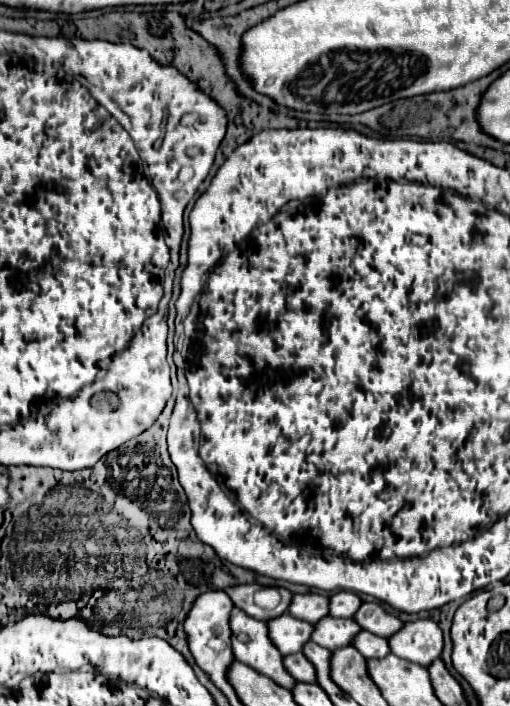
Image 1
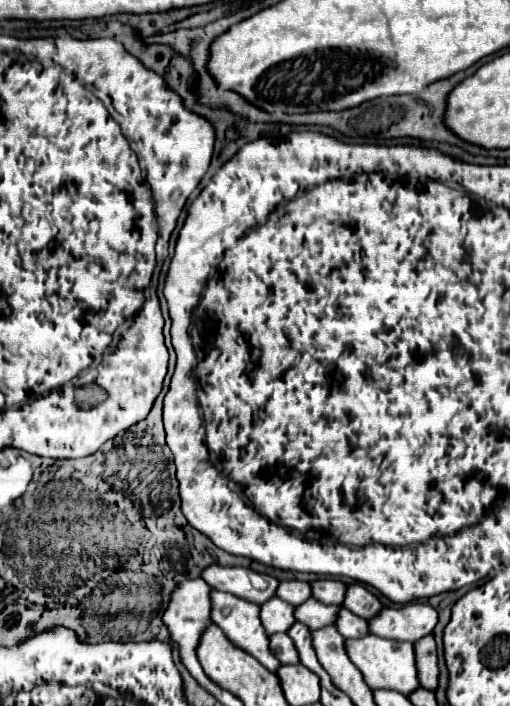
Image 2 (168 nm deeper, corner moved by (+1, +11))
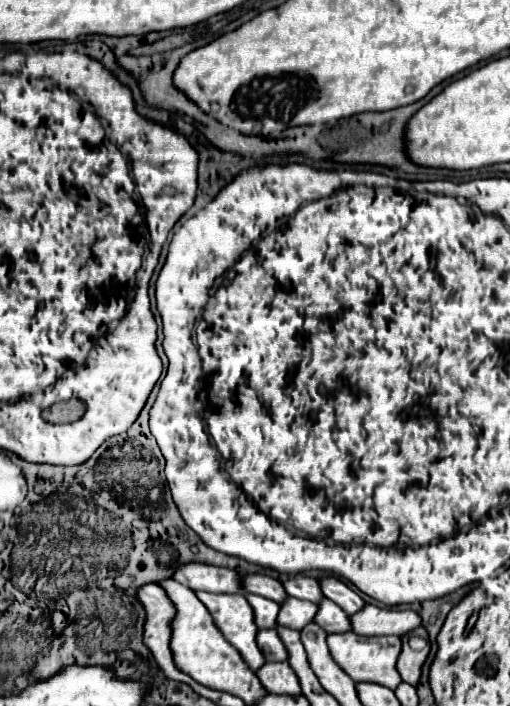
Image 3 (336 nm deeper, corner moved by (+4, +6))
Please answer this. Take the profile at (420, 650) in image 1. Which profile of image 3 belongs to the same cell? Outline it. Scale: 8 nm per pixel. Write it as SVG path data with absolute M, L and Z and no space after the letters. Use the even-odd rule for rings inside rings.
M366 604L350 616L350 624L360 636L402 636L420 626L420 616L412 610L388 610Z

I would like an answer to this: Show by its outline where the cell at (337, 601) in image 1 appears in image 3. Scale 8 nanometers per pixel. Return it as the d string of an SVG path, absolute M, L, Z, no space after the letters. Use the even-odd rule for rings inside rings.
M296 574L296 576L288 576L282 580L282 586L286 590L288 596L300 598L300 600L310 600L310 602L320 602L322 592L320 592L320 584L316 578L304 576L304 574Z

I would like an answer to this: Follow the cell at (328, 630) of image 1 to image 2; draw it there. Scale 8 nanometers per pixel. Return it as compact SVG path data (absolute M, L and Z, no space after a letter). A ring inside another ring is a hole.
M309 599L303 605L295 607L297 621L305 623L311 631L323 629L325 625L335 625L339 611L341 611L341 605L325 605L317 599Z

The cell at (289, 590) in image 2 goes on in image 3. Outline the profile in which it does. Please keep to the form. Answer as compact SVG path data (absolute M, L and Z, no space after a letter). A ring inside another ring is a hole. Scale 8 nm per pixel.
M242 574L242 580L246 580L246 594L260 594L268 600L274 600L274 602L282 602L286 596L282 584L272 578L272 576L266 576L266 574Z

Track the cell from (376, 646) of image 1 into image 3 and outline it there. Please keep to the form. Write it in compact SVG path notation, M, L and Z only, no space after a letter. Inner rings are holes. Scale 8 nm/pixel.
M322 598L322 602L318 602L318 614L314 616L314 622L328 634L350 630L350 618L328 598Z

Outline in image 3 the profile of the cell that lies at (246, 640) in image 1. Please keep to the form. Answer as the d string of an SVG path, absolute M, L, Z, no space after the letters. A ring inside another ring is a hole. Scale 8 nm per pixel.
M196 592L198 600L208 608L216 626L224 634L224 638L242 654L244 662L256 672L266 660L256 646L256 624L252 616L252 608L242 594L210 594Z

